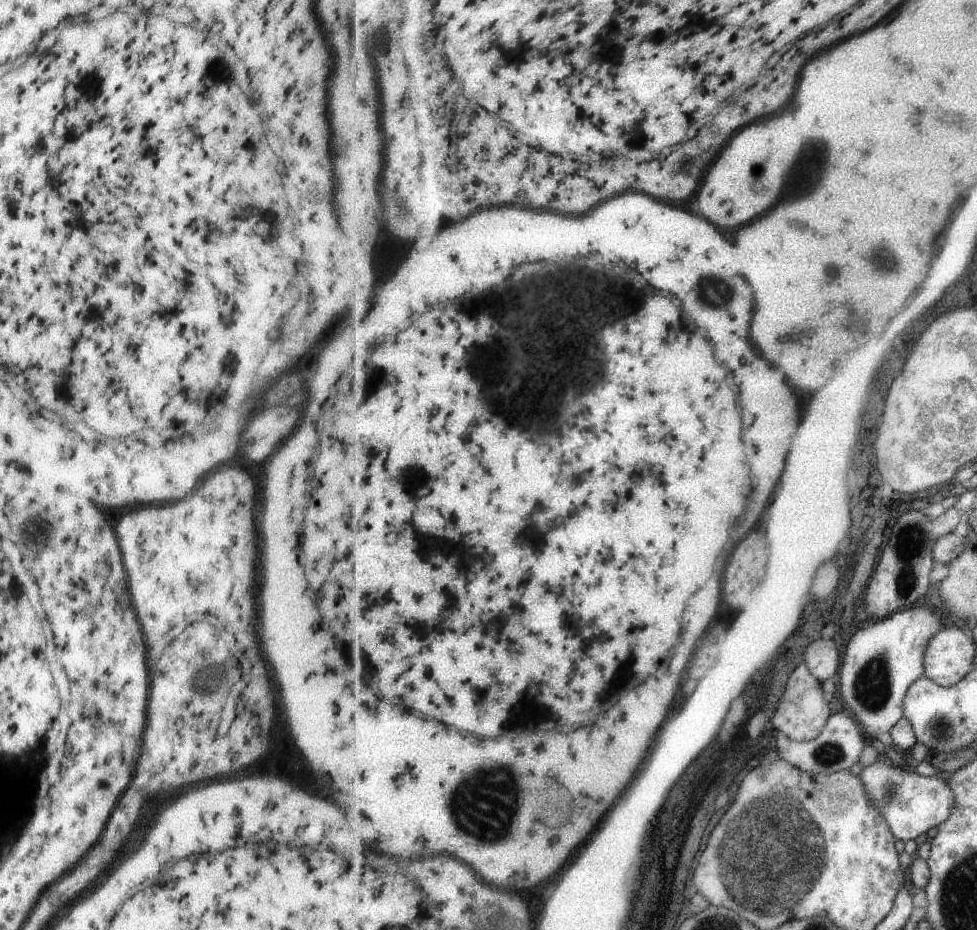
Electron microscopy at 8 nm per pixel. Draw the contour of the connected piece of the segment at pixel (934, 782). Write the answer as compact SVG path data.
M877 760L871 766L864 767L859 776L866 784L868 796L872 798L874 806L886 816L892 832L900 840L922 841L928 830L939 827L952 816L956 794L944 774L940 777L921 776L917 771L912 772L904 766Z

